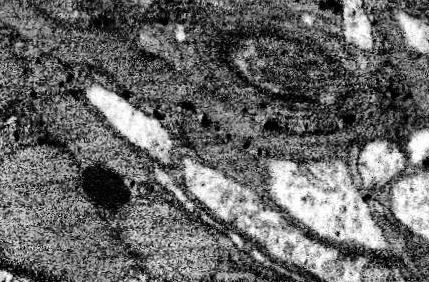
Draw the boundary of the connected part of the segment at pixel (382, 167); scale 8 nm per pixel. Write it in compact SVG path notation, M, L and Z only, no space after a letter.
M381 137L365 141L359 155L359 173L363 187L369 191L381 191L403 173L405 165L407 157L397 147L397 143Z

